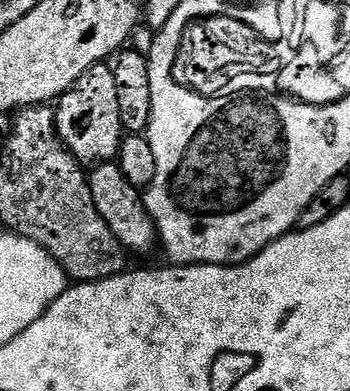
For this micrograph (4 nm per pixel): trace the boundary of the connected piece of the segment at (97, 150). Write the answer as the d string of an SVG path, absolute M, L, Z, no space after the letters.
M108 62L97 63L79 77L70 91L61 96L55 107L57 135L65 149L82 164L96 165L116 160L119 155L123 128L119 113L117 79Z

